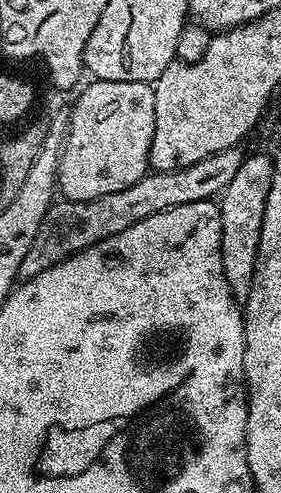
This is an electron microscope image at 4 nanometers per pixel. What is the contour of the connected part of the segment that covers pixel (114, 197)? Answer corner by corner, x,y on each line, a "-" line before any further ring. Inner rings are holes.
232,146
214,156
206,156
206,160
198,160
198,164
190,164
190,168
152,170
139,182
130,184
130,188
122,188
122,192
110,192
94,200
53,201
42,224
38,224
38,232
34,235
30,249
26,251
26,256
22,256
20,278
38,276
38,272
46,272
46,268
90,248
90,244
98,244
110,236
118,236
118,232
126,232
126,228
138,224
138,220
146,220
158,212
166,212
166,208
215,199
224,193
230,180
234,180
238,168
244,163
246,154
242,151
240,146

